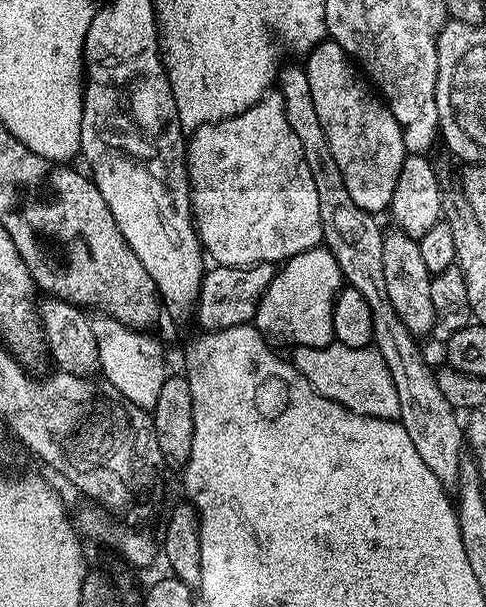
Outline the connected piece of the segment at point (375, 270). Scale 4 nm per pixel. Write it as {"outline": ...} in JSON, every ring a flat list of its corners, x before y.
{"outline":[[336,174,333,182,335,191,327,191,322,178,315,178,313,181,313,186,319,191,317,206,321,209,323,243,333,253,346,286,355,287,372,310,373,346,381,353,385,365,389,365,389,377,393,377,393,385,397,389,398,422,402,423,405,433,409,433,409,438,417,448,421,461,425,461,429,473,433,473,433,477,437,477,444,488,454,488,459,482,459,467,465,461,465,431,461,426,461,419,459,423,460,416,456,408,445,401,445,393,441,393,437,385,433,367,423,360,423,355,415,344,418,343,416,338,411,331,405,329,387,299,383,264,385,231,379,228,379,223,375,220,378,218,372,212,361,209,361,205,357,205,357,201,349,197,349,189,345,189,345,177]]}

